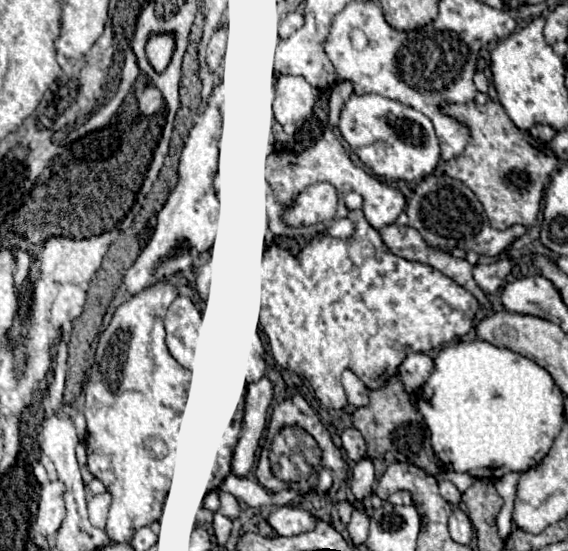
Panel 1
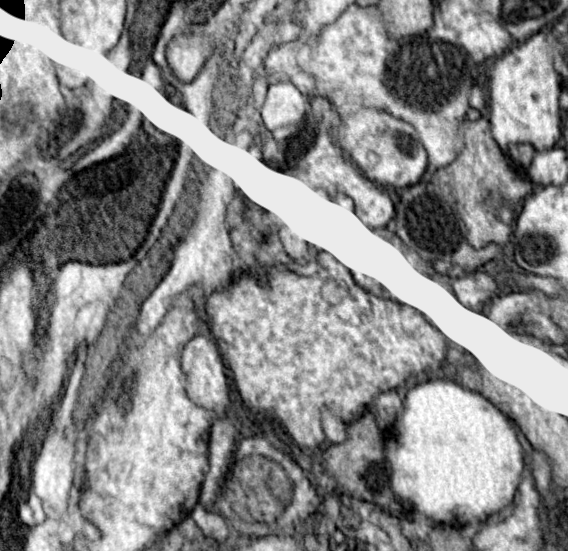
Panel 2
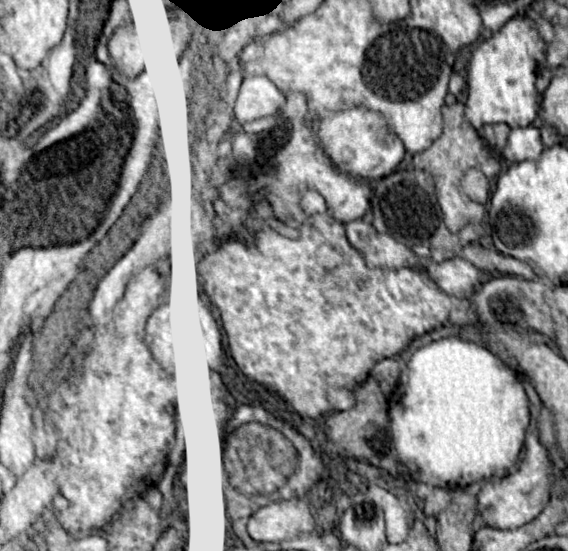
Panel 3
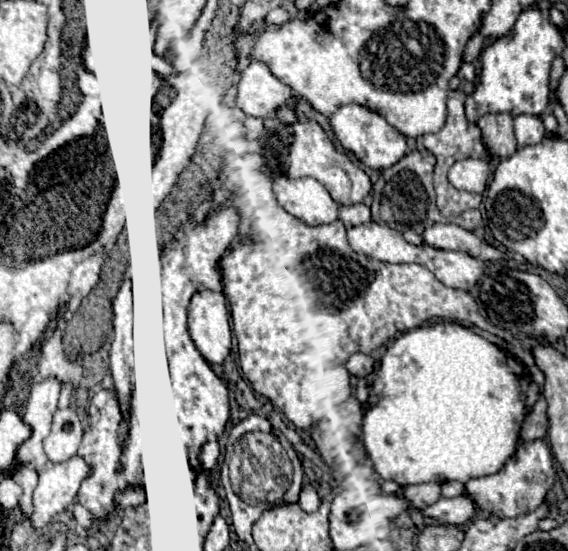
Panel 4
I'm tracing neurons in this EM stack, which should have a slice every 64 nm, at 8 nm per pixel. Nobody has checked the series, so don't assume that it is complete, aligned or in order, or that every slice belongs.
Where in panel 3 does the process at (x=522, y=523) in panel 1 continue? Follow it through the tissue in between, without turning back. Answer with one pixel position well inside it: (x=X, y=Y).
(x=522, y=496)

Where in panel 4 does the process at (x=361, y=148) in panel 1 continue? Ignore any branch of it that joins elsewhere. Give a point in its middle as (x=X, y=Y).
(x=378, y=145)

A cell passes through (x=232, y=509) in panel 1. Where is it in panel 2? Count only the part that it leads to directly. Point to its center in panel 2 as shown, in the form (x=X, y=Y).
(x=188, y=529)

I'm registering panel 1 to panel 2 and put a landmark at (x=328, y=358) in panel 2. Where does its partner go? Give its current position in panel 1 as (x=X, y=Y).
(x=348, y=323)

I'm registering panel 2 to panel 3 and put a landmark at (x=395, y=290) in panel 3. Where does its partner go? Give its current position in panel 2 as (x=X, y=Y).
(x=396, y=325)

